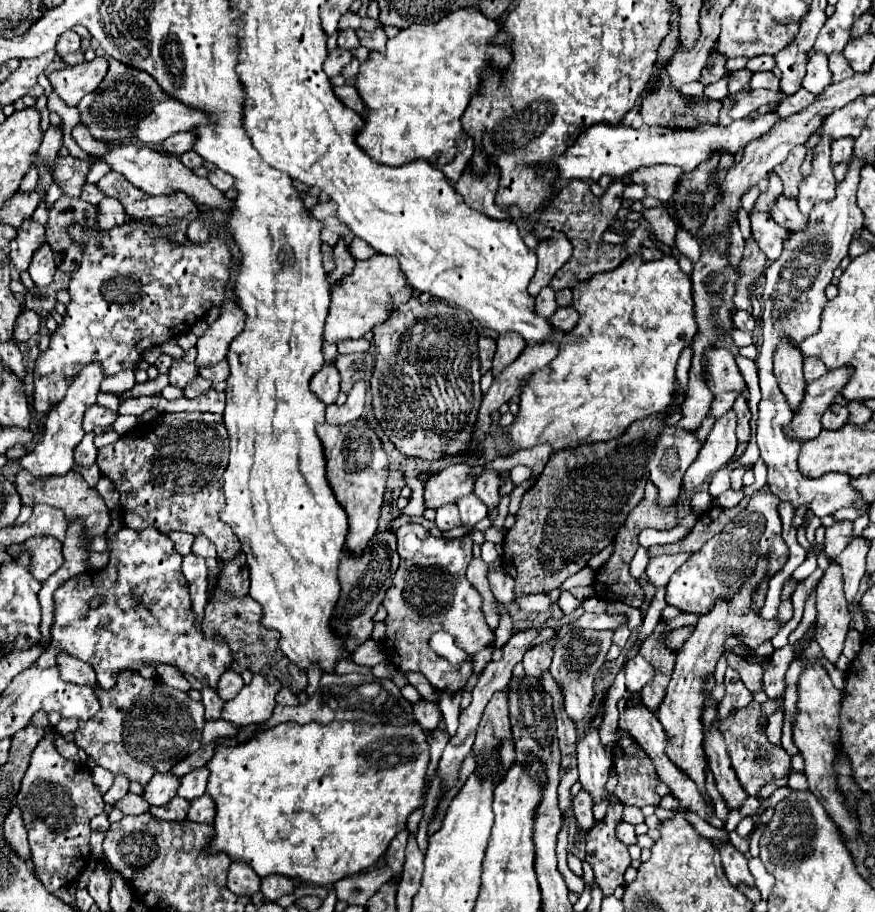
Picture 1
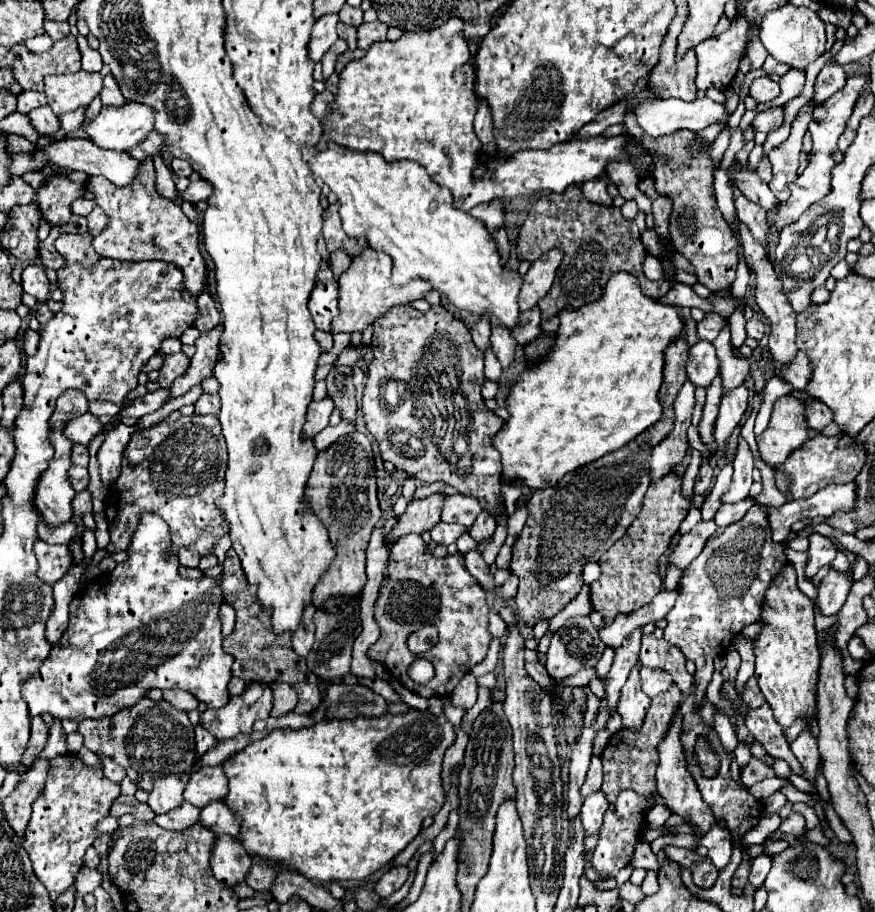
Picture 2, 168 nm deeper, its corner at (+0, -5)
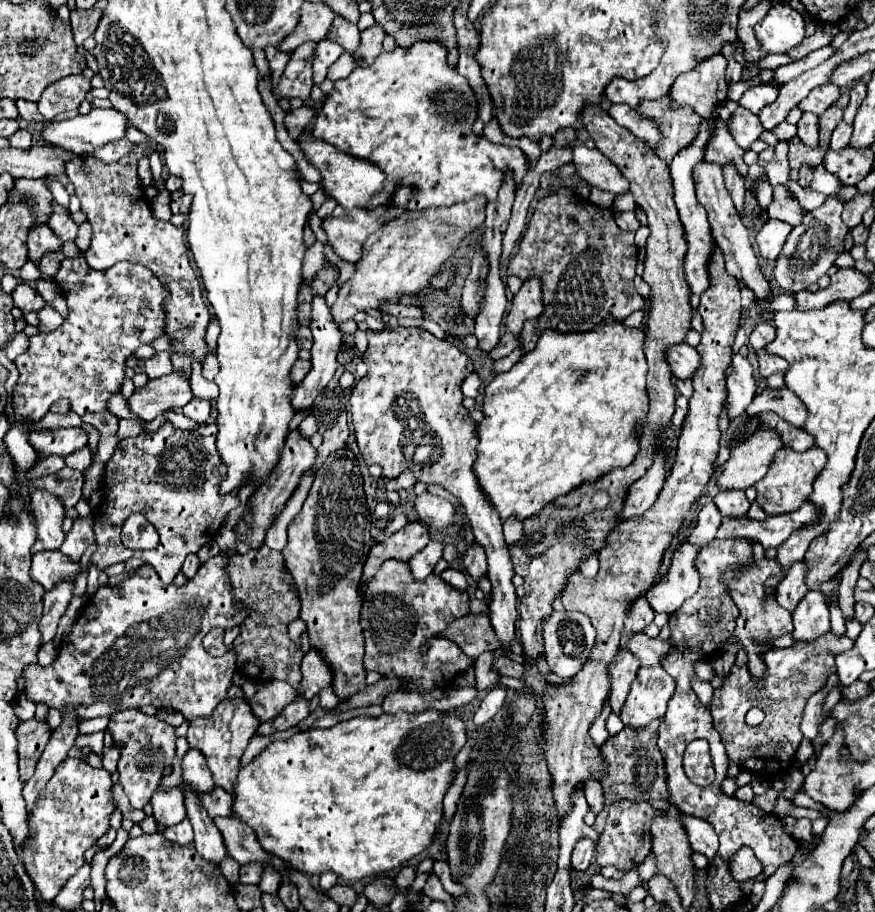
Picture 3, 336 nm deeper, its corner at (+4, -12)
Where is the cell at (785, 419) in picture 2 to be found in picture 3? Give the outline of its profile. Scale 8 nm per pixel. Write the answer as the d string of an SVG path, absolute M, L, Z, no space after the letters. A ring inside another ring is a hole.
M757 430L731 452L731 458L723 464L717 476L717 484L723 490L747 490L767 474L777 450L781 448L781 438L777 438L775 430Z

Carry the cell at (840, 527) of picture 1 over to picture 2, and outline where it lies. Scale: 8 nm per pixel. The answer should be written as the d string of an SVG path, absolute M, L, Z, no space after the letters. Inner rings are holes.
M811 533L811 535L809 535L809 541L811 541L811 545L809 545L809 549L807 549L809 559L807 559L807 567L805 567L805 579L807 579L807 581L811 581L813 575L815 575L821 567L829 565L829 563L835 559L835 555L837 555L835 545L833 545L827 537L823 537L823 535L819 535L819 533Z

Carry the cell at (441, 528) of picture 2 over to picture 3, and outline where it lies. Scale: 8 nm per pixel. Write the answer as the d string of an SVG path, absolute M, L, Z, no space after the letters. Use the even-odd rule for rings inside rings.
M431 540L421 552L417 552L417 554L409 560L411 572L413 572L413 576L415 576L417 580L423 580L423 578L427 578L427 576L433 572L435 564L437 564L437 562L441 560L441 556L443 556L443 548L445 548L443 542Z

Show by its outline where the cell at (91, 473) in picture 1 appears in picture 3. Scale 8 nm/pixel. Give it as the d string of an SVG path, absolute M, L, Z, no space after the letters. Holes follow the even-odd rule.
M63 468L55 474L31 480L31 490L33 488L45 488L59 496L65 504L65 508L75 506L81 500L81 488L83 488L83 474L73 468Z

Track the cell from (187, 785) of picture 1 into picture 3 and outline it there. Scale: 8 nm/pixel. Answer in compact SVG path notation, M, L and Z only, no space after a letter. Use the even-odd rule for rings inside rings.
M215 786L211 792L199 792L197 794L201 806L207 810L207 814L211 818L217 818L217 816L229 816L231 814L231 794L221 790L219 786Z

